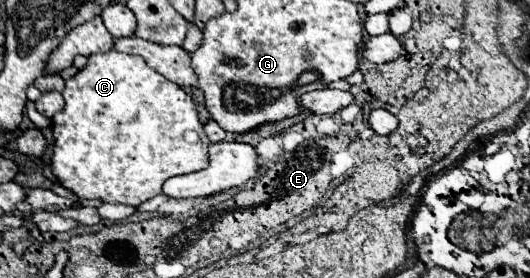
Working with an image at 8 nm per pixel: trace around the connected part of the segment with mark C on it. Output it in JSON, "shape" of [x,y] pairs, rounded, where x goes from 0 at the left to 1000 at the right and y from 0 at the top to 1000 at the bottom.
{"shape":[[[206,180],[164,209],[164,237],[126,288],[119,396],[100,417],[100,583],[96,612],[108,647],[138,683],[149,712],[191,712],[194,727],[270,734],[296,705],[311,647],[383,612],[394,590],[394,496],[375,439],[372,388],[345,317],[319,295],[311,273],[277,237],[258,194]]]}

